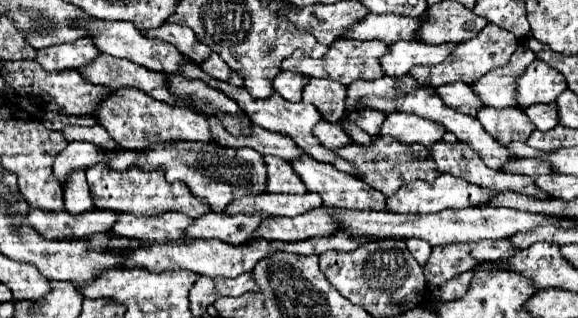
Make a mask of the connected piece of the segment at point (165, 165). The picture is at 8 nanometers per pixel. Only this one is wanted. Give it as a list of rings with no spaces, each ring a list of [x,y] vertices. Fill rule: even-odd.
[[[174,142],[174,144],[156,144],[148,150],[114,150],[106,152],[110,166],[114,170],[126,170],[132,164],[138,164],[142,170],[162,168],[166,180],[182,180],[190,186],[192,194],[206,200],[214,212],[224,212],[224,208],[248,194],[262,194],[266,190],[266,162],[262,154],[250,148],[226,148],[206,142]]]

